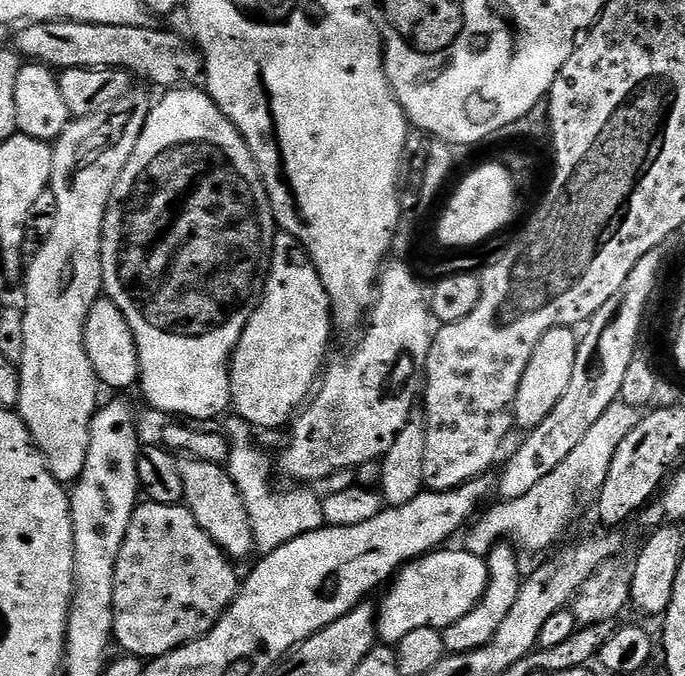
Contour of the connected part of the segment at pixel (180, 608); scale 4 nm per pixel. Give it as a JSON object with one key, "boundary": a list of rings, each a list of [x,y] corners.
{"boundary":[[[137,503],[114,570],[112,634],[115,643],[120,643],[129,656],[155,658],[202,638],[220,621],[240,591],[242,580],[239,575],[236,577],[232,567],[233,561],[198,526],[194,514],[183,503]]]}

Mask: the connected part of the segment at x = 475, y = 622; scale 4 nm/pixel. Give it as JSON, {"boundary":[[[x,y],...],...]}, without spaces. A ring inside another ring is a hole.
{"boundary":[[[501,542],[488,553],[488,589],[482,594],[482,598],[476,603],[476,608],[470,610],[458,622],[443,629],[444,646],[449,653],[453,652],[473,652],[482,646],[486,646],[498,634],[498,626],[502,626],[506,614],[510,614],[514,602],[518,602],[522,575],[520,568],[516,565],[517,549],[511,543]]]}

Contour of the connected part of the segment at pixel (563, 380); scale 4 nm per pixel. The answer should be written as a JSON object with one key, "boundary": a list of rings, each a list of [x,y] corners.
{"boundary":[[[555,328],[546,334],[542,334],[542,342],[534,346],[534,354],[530,354],[530,363],[526,366],[526,374],[522,374],[522,382],[518,382],[518,394],[514,398],[512,415],[517,429],[531,430],[537,428],[558,406],[562,394],[570,386],[570,378],[574,375],[574,358],[576,357],[576,345],[578,336],[572,328]]]}

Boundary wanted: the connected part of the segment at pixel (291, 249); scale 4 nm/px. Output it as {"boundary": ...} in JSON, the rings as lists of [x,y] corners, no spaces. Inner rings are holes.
{"boundary":[[[277,231],[274,238],[274,250],[272,251],[272,265],[268,271],[268,282],[264,285],[264,294],[260,297],[260,307],[256,309],[256,313],[252,316],[252,323],[246,326],[238,346],[232,351],[232,362],[228,370],[228,377],[232,387],[230,404],[234,409],[235,415],[239,416],[241,420],[245,420],[249,426],[256,430],[259,430],[259,428],[280,428],[284,423],[285,427],[301,411],[302,405],[313,395],[314,389],[321,379],[322,369],[326,364],[324,355],[328,352],[328,339],[331,338],[332,332],[334,333],[332,306],[329,304],[326,290],[318,278],[318,270],[312,265],[312,259],[308,257],[307,250],[298,242],[298,238],[294,238],[288,232]]]}

